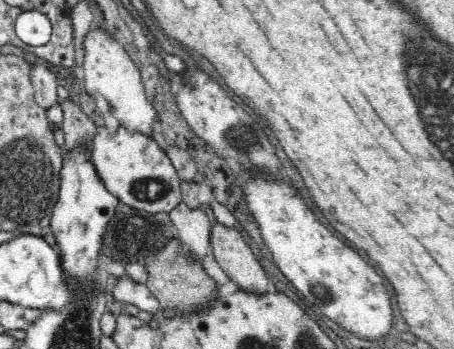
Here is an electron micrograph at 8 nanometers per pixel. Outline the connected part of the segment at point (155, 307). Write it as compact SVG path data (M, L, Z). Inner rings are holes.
M127 275L119 277L113 288L115 300L127 304L134 304L139 310L151 312L154 316L161 311L161 303L157 297L147 289L146 284L133 282Z

